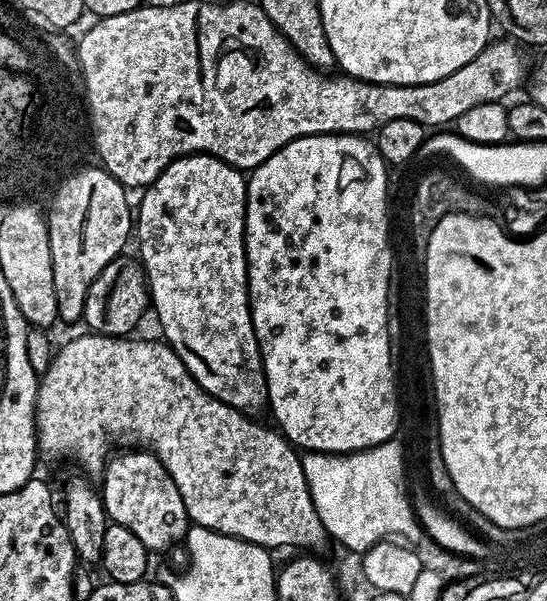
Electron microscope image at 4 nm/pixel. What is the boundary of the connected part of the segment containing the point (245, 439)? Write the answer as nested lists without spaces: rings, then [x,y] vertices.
[[[84,331],[81,337],[68,341],[64,346],[55,350],[52,361],[43,376],[39,378],[36,386],[36,439],[41,454],[49,453],[52,457],[73,457],[80,461],[85,474],[103,474],[105,465],[110,460],[113,452],[112,441],[117,441],[120,447],[146,447],[170,471],[178,491],[182,495],[182,503],[188,512],[188,520],[192,525],[201,525],[210,531],[218,531],[222,535],[237,537],[255,545],[262,545],[269,551],[277,551],[283,545],[297,545],[300,551],[320,551],[330,545],[330,538],[322,519],[318,519],[318,511],[312,502],[310,487],[306,483],[304,463],[301,454],[297,452],[291,441],[283,433],[277,431],[271,424],[263,425],[255,416],[240,413],[234,407],[214,399],[214,395],[207,393],[204,388],[190,375],[186,363],[163,340],[157,341],[132,341],[131,336],[109,337],[102,333]]]

